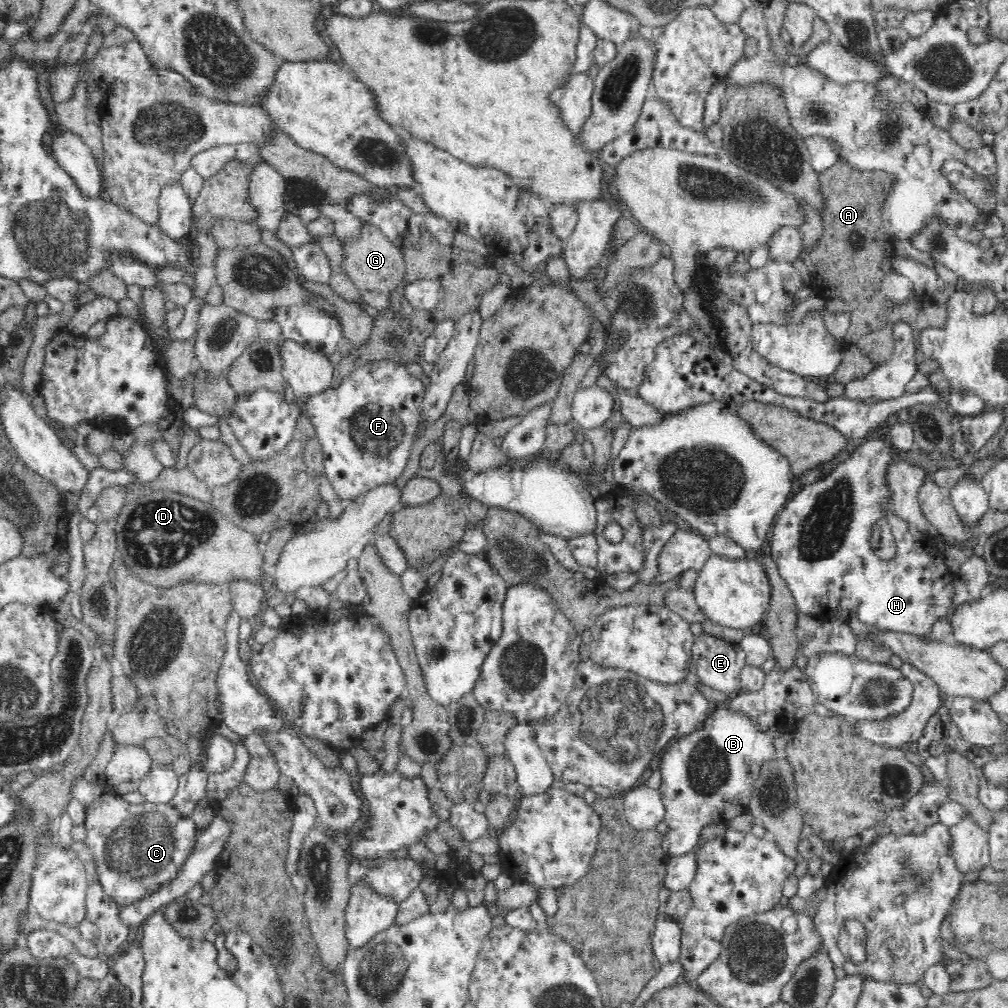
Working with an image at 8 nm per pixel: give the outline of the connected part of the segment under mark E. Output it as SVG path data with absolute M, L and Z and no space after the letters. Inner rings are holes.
M703 633L695 637L691 657L702 685L731 695L741 691L741 673L747 664L740 645Z

